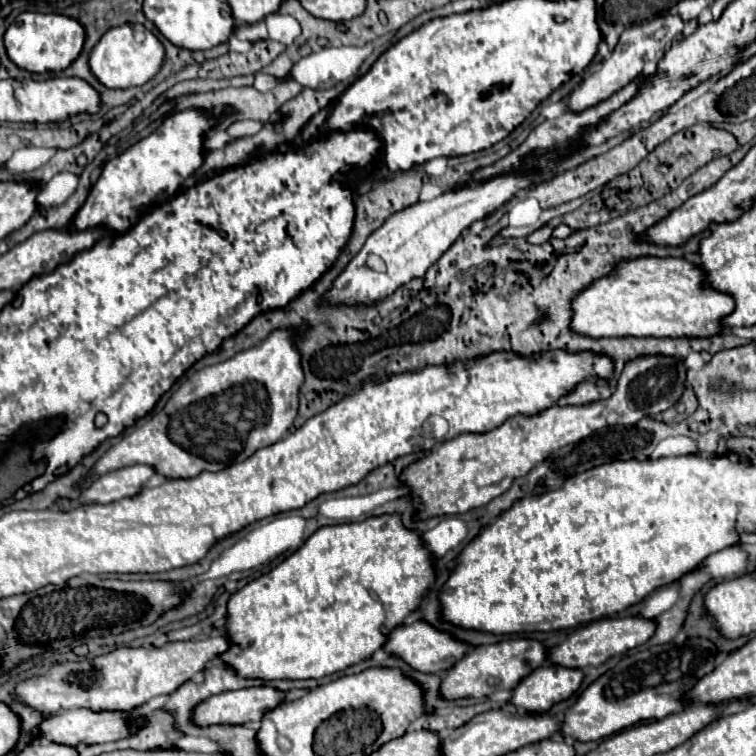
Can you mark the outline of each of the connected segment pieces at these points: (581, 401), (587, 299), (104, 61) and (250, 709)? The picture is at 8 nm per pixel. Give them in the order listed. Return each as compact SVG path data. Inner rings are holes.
M587 381L587 385L579 385L575 393L569 393L567 397L563 397L563 401L557 401L557 403L559 405L587 405L607 397L611 397L611 391L607 385L599 385L599 383L591 385L591 381Z
M637 257L637 259L623 259L619 261L611 273L595 279L589 283L589 287L585 287L583 291L579 291L573 301L571 301L571 309L573 309L573 317L569 323L569 329L575 331L577 335L585 335L591 339L601 339L601 337L709 337L721 331L721 319L731 313L731 309L735 309L735 303L731 301L731 297L723 295L723 293L715 293L715 289L707 289L703 287L703 271L699 267L695 267L693 263L685 261L685 259L675 259L675 257Z
M135 23L135 25L121 25L121 27L109 29L93 47L89 55L89 67L91 67L91 73L105 87L129 89L129 87L139 87L147 83L161 69L163 57L165 57L165 51L159 39L149 29Z
M249 687L239 691L225 691L203 699L195 709L191 721L197 727L209 725L245 725L257 727L263 713L281 703L283 693L271 687Z

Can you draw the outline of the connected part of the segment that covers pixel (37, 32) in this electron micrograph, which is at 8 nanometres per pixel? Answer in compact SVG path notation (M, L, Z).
M21 13L17 23L9 25L5 31L5 47L11 61L31 73L63 71L81 53L85 41L85 31L79 21L65 15L45 15L45 13Z

